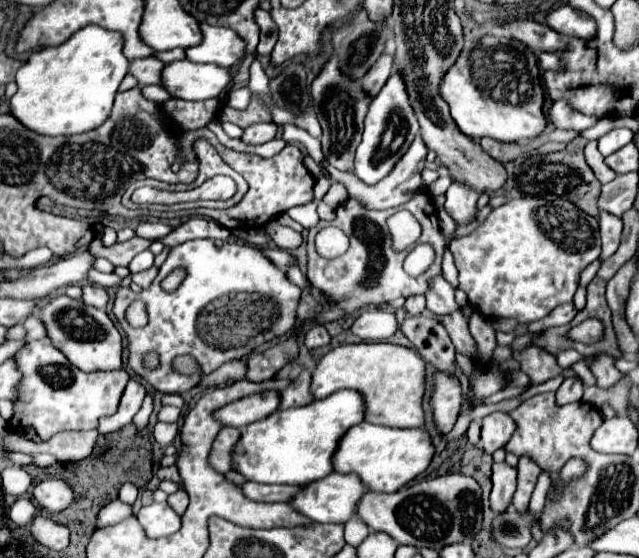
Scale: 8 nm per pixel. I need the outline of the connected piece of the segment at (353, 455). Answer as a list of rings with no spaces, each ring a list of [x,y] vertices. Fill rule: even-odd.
[[[360,423],[342,437],[338,451],[334,453],[334,469],[336,473],[358,473],[370,491],[394,493],[426,471],[434,451],[436,449],[426,429],[390,429],[372,423]]]

